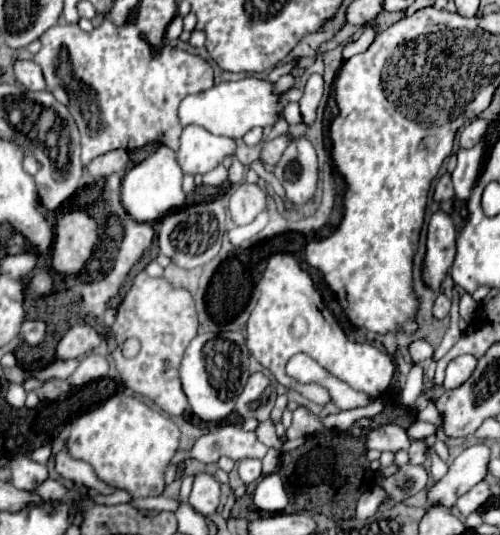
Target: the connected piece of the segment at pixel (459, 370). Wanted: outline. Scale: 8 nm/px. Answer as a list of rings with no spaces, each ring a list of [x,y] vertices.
[[[460,355],[460,357],[452,359],[446,367],[444,389],[456,389],[464,381],[468,381],[470,375],[474,373],[474,365],[476,365],[476,357],[470,357],[470,355]]]

